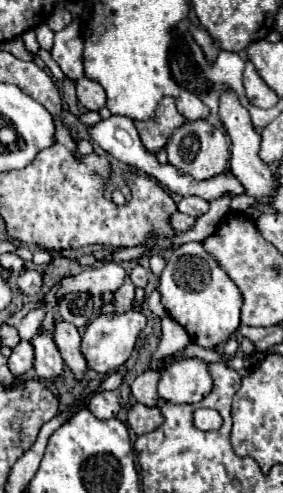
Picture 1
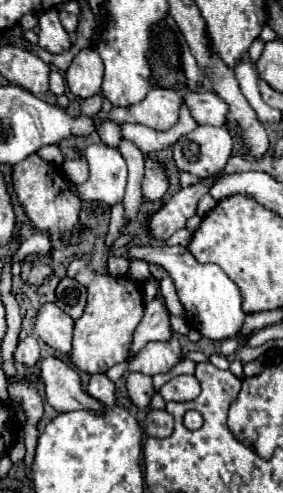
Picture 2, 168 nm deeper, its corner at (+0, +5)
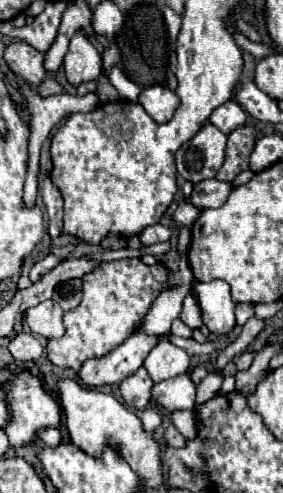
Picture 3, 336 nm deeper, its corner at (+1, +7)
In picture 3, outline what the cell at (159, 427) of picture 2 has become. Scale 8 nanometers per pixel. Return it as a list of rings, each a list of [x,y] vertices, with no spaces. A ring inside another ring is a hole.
[[[169,425],[169,427],[165,429],[165,443],[167,443],[169,447],[183,447],[183,445],[185,445],[185,437],[177,431],[175,425]]]

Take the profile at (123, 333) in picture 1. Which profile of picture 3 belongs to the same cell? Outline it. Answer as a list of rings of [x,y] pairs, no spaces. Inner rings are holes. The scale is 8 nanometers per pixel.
[[[121,259],[121,261],[103,263],[95,271],[84,275],[81,278],[83,298],[79,307],[71,309],[63,315],[63,321],[65,321],[65,327],[67,327],[65,335],[61,339],[47,343],[47,357],[51,359],[51,363],[57,365],[57,367],[71,367],[71,369],[77,371],[87,359],[103,357],[109,351],[113,351],[115,347],[119,347],[133,331],[139,329],[147,309],[151,307],[155,297],[161,293],[163,285],[167,287],[167,273],[169,271],[163,263],[149,267],[141,259]]]

